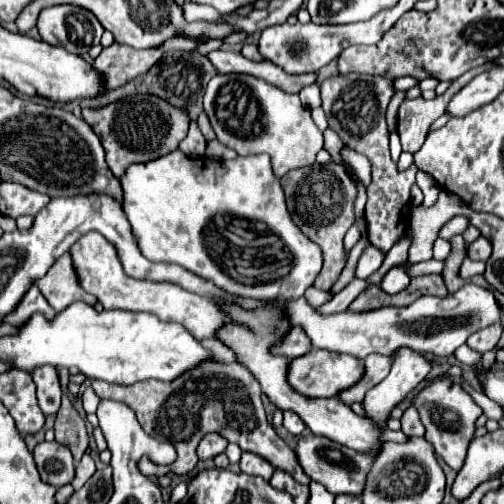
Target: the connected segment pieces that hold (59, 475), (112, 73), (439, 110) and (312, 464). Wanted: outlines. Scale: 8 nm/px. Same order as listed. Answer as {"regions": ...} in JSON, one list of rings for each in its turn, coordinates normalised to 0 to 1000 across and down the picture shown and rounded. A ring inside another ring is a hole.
{"regions":[[[[77,877],[65,893],[65,909],[73,921],[73,933],[81,940],[81,952],[121,968],[137,960],[149,944],[149,925],[145,925],[145,905],[137,889],[113,877]]],[[[224,83],[220,91],[204,95],[204,103],[188,115],[185,135],[208,147],[208,167],[216,179],[224,179],[296,143],[296,135],[312,127],[319,111],[323,99],[315,95],[268,99],[268,95],[248,95],[248,87]]],[[[962,123],[954,135],[935,135],[931,143],[923,143],[907,159],[899,159],[883,187],[863,190],[855,198],[839,198],[839,194],[800,198],[800,206],[792,210],[792,242],[788,242],[788,262],[796,270],[800,298],[823,306],[839,290],[843,270],[847,270],[851,250],[859,246],[859,238],[879,230],[883,210],[895,198],[895,190],[903,183],[911,183],[915,171],[923,171],[946,147],[962,143],[962,135],[978,135],[978,131],[986,131],[986,127],[982,123]]],[[[625,861],[601,865],[593,873],[585,897],[589,897],[593,921],[605,933],[605,940],[617,952],[641,960],[657,980],[700,980],[700,984],[716,984],[716,976],[724,972],[724,944],[732,944],[732,921],[740,921],[740,909],[736,905],[700,897],[696,889],[688,889],[681,881],[657,877],[657,873],[641,869],[641,865],[625,865]]]]}

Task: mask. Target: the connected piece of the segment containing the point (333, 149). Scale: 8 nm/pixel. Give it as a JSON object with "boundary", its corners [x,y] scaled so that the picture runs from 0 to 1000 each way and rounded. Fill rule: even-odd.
{"boundary":[[[649,254],[649,258],[645,258],[645,298],[657,306],[657,313],[661,313],[665,321],[673,321],[673,317],[669,317],[669,306],[673,306],[677,290],[681,290],[681,282],[677,282],[673,266],[669,266],[665,258]]]}

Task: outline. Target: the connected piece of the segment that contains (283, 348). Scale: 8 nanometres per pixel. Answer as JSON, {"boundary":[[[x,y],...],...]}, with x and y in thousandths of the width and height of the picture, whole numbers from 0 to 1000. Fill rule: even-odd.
{"boundary":[[[585,647],[577,651],[554,679],[546,679],[534,698],[542,698],[546,706],[565,706],[565,710],[589,710],[589,706],[601,706],[617,694],[617,679],[613,671],[605,667],[601,651],[597,647]]]}

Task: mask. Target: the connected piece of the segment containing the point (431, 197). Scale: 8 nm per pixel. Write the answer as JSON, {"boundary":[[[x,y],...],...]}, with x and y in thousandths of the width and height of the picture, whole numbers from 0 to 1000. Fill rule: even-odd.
{"boundary":[[[827,341],[827,369],[839,377],[843,385],[843,397],[839,397],[839,409],[859,409],[867,401],[867,385],[875,381],[875,369],[867,365],[867,357],[843,341]]]}

